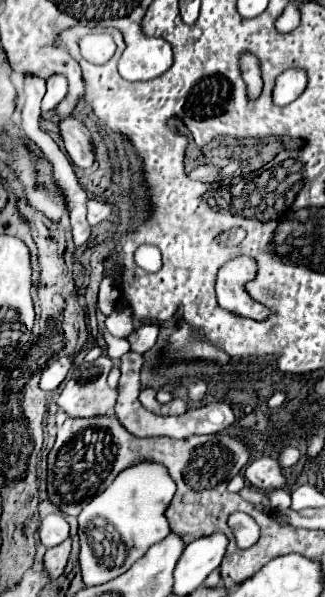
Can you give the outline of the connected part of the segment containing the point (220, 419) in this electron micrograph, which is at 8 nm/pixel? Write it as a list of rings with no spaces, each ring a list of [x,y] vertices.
[[[129,351],[121,357],[121,391],[117,397],[117,405],[115,405],[115,417],[119,419],[119,423],[133,433],[135,437],[157,437],[157,435],[169,435],[173,439],[189,439],[193,435],[203,435],[203,433],[219,433],[225,427],[229,427],[235,422],[234,412],[227,403],[209,403],[209,405],[201,405],[201,407],[193,407],[191,411],[183,413],[183,415],[155,415],[147,411],[138,400],[139,397],[139,371],[143,367],[143,355]]]

